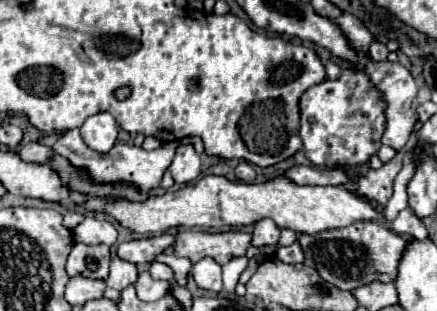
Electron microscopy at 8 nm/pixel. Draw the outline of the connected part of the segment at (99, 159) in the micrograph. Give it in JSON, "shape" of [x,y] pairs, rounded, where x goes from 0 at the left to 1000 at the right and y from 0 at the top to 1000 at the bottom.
{"shape":[[[158,415],[121,466],[121,479],[135,498],[153,505],[172,537],[195,537],[204,550],[208,576],[217,576],[222,588],[240,588],[245,576],[249,582],[300,582],[300,588],[318,595],[323,614],[341,614],[341,608],[350,608],[368,588],[368,569],[373,569],[378,543],[391,531],[391,511],[400,498],[405,466],[410,466],[410,453],[396,453],[396,460],[368,466],[364,479],[332,486],[327,473],[309,473],[309,466],[295,466],[295,460],[263,460],[263,473],[249,492],[222,492],[190,460],[181,415]]]}

